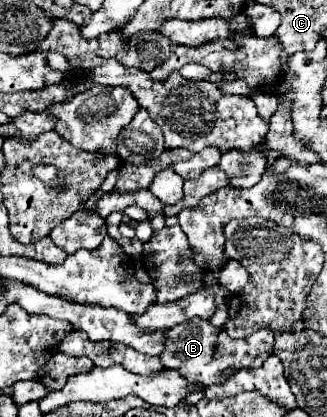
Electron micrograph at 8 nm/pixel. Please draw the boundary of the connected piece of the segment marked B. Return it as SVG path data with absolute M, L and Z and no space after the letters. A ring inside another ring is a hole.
M191 319L189 323L183 323L181 327L169 329L169 339L165 341L165 351L161 353L161 363L165 363L167 369L177 369L181 377L187 381L197 381L203 385L211 383L223 383L227 377L221 377L223 369L229 365L239 371L241 367L257 369L261 363L271 355L273 347L273 335L269 331L255 331L249 335L249 339L229 339L223 329L215 329L209 321L203 319Z

